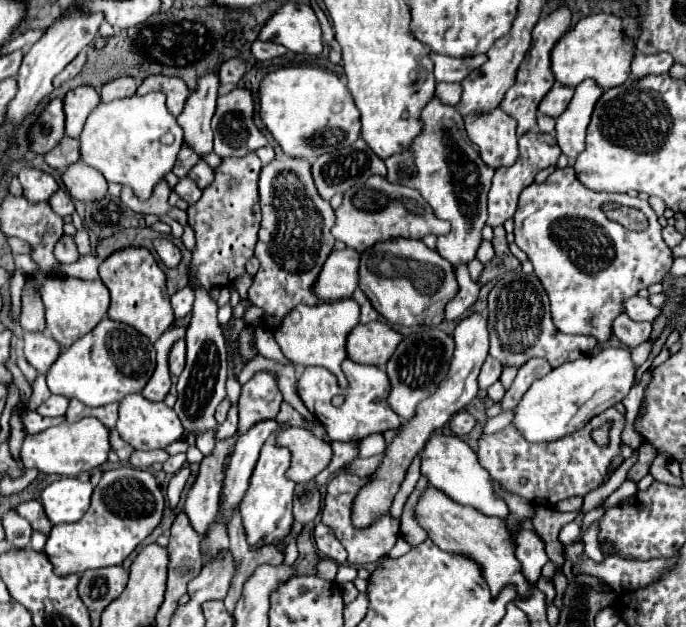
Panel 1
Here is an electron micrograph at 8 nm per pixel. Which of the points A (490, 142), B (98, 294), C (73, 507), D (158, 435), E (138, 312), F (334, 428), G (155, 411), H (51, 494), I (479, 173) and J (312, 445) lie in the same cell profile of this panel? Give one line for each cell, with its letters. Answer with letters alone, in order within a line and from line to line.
A
B
C H
D G
E
F
I
J

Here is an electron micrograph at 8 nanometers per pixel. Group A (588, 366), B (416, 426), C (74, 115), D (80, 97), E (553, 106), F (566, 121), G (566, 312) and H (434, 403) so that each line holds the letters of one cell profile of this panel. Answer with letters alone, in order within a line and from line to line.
A
B H
C D
E
F
G

